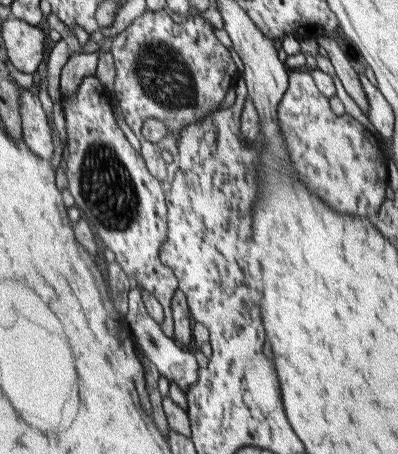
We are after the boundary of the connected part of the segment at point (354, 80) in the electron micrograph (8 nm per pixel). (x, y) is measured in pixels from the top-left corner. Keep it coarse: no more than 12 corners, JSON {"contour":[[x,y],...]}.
{"contour":[[331,36],[317,38],[327,50],[337,78],[353,98],[363,116],[369,114],[369,100],[359,74],[349,66],[345,52]]}

